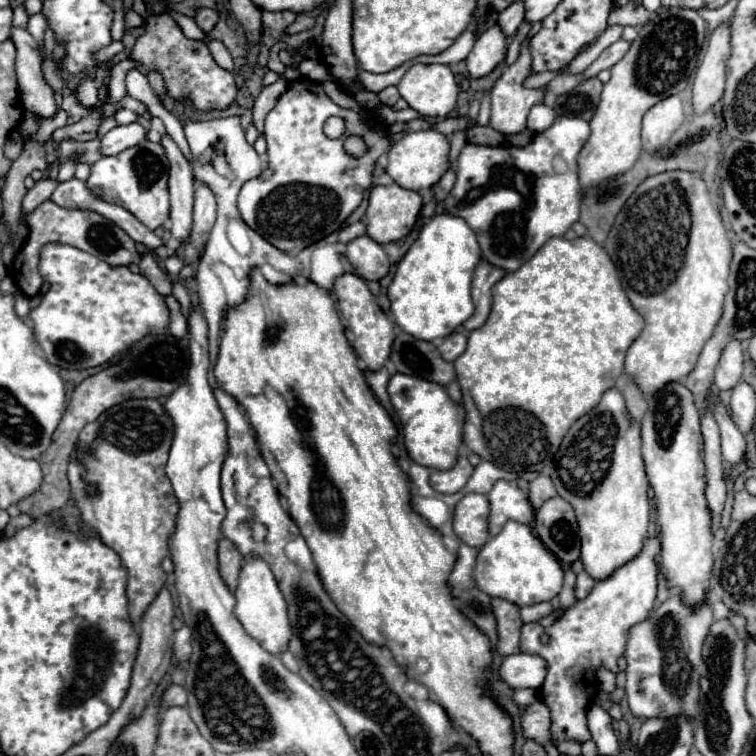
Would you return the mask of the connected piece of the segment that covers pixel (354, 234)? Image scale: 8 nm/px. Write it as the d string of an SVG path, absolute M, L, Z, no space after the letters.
M361 220L361 222L351 224L351 226L347 226L347 228L341 230L341 232L339 232L339 242L341 242L341 244L349 244L351 240L363 236L365 232L367 232L367 224L365 224L365 220Z

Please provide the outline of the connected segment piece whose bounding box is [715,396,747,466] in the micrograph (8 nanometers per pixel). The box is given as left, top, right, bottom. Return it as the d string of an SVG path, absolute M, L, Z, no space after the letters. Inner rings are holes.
M715 396L715 418L719 418L719 430L721 430L721 450L723 450L723 460L729 466L735 466L745 460L747 454L747 442L741 430L731 422L727 416L725 406L719 402Z

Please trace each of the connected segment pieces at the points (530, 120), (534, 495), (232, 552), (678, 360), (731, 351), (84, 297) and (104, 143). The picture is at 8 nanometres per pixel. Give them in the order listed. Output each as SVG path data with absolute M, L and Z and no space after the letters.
M535 104L527 116L527 128L535 134L547 130L547 126L551 126L551 122L555 120L555 112L553 108L545 106L545 104Z
M541 474L541 476L537 476L535 480L531 480L529 500L531 500L531 504L533 504L535 510L539 510L539 506L541 506L545 500L553 498L553 496L557 496L557 490L555 490L555 486L553 486L553 482L551 482L549 476Z
M229 538L219 540L219 570L223 574L223 580L231 590L237 588L239 582L239 550Z
M671 170L649 176L637 186L623 210L617 214L611 234L605 240L605 250L619 270L623 290L627 292L633 308L645 320L645 328L627 350L625 374L631 374L635 382L639 382L643 394L651 396L659 386L683 380L695 368L703 344L713 334L713 328L721 318L733 254L727 226L723 224L719 208L711 200L707 182L701 174Z
M729 342L727 350L723 350L723 358L719 360L719 366L715 370L715 386L717 390L731 390L739 380L743 372L743 354L741 354L741 342Z
M45 244L41 248L39 272L49 284L49 292L43 296L41 304L31 310L29 320L33 322L35 340L45 352L49 364L69 370L95 368L109 362L115 354L123 352L127 346L143 340L145 336L167 332L169 308L165 298L143 274L133 274L127 266L109 266L101 258L69 244Z
M139 122L127 124L127 126L115 126L101 138L101 150L105 156L119 154L131 146L137 146L147 136L145 128Z

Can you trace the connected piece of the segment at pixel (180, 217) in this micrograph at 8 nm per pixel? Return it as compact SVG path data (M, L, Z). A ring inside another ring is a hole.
M169 136L163 138L163 148L171 164L169 170L169 194L171 194L171 236L177 242L187 242L193 228L193 186L195 176L191 164L183 158L181 150L171 142Z

